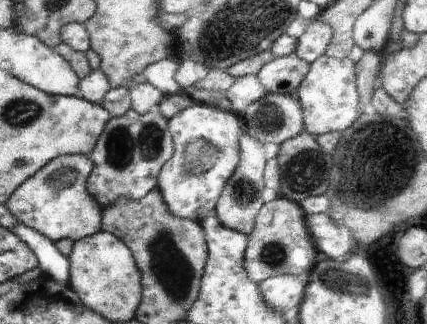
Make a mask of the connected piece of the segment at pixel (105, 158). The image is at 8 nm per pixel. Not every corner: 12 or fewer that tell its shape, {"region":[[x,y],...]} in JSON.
{"region":[[158,106],[111,117],[89,156],[102,209],[144,199],[173,156]]}

